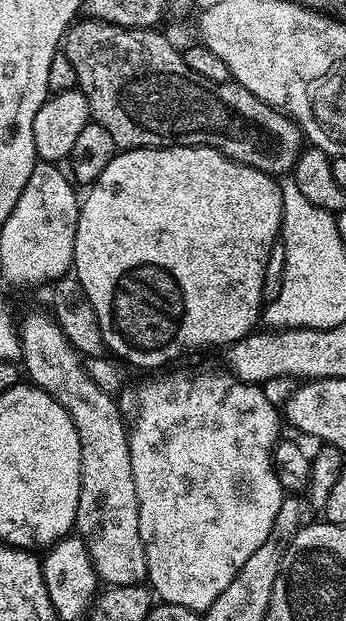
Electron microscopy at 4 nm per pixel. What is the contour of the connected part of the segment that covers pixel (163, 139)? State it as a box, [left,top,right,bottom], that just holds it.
[63,17,303,176]

